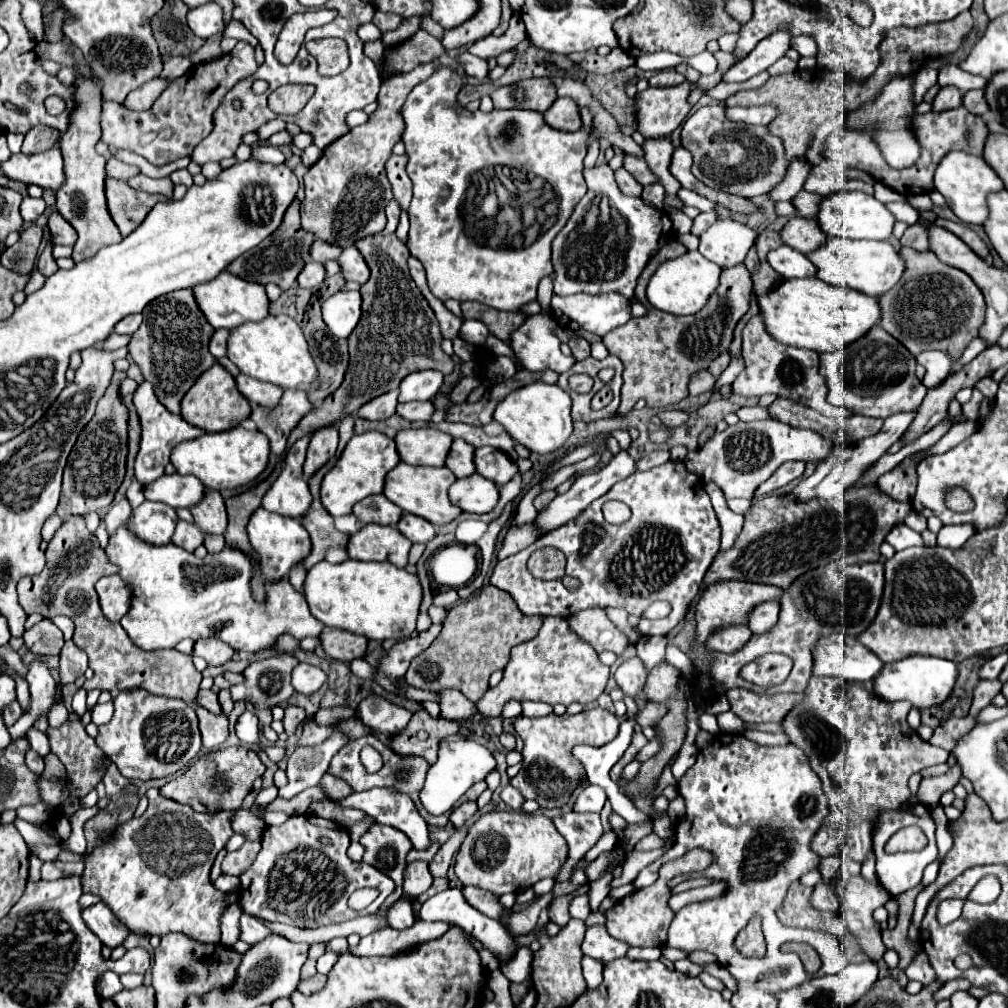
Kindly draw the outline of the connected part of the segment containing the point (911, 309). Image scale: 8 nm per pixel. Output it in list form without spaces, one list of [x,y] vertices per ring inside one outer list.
[[[902,247],[906,273],[888,293],[878,297],[882,305],[882,329],[896,337],[910,353],[928,349],[948,351],[958,357],[962,349],[980,333],[984,323],[984,297],[978,285],[960,269],[944,265],[934,251],[916,251]]]

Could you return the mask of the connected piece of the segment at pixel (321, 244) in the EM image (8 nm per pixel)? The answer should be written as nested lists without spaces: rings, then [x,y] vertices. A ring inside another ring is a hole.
[[[314,241],[310,247],[310,255],[314,261],[328,261],[328,259],[338,259],[338,255],[342,253],[342,249],[338,249],[336,245],[326,245],[326,241]]]

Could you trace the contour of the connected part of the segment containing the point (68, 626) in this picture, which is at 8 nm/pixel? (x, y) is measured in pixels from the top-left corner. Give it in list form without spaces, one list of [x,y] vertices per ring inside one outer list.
[[[56,616],[51,621],[60,628],[65,641],[72,639],[75,628],[72,619],[68,619],[66,616]]]

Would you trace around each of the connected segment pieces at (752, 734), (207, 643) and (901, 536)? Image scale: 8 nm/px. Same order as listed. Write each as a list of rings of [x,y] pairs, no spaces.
[[[750,729],[750,731],[746,731],[746,737],[760,745],[788,745],[790,743],[786,733],[764,733],[764,731]]]
[[[208,637],[208,639],[198,639],[194,643],[194,655],[206,659],[208,665],[224,665],[226,661],[232,659],[234,649],[226,645],[224,641],[218,641],[218,637]]]
[[[898,525],[898,529],[890,531],[888,537],[886,537],[886,541],[888,541],[896,551],[902,551],[902,549],[908,549],[908,547],[920,547],[920,545],[924,545],[920,533],[912,531],[912,529],[906,527],[906,525]]]

